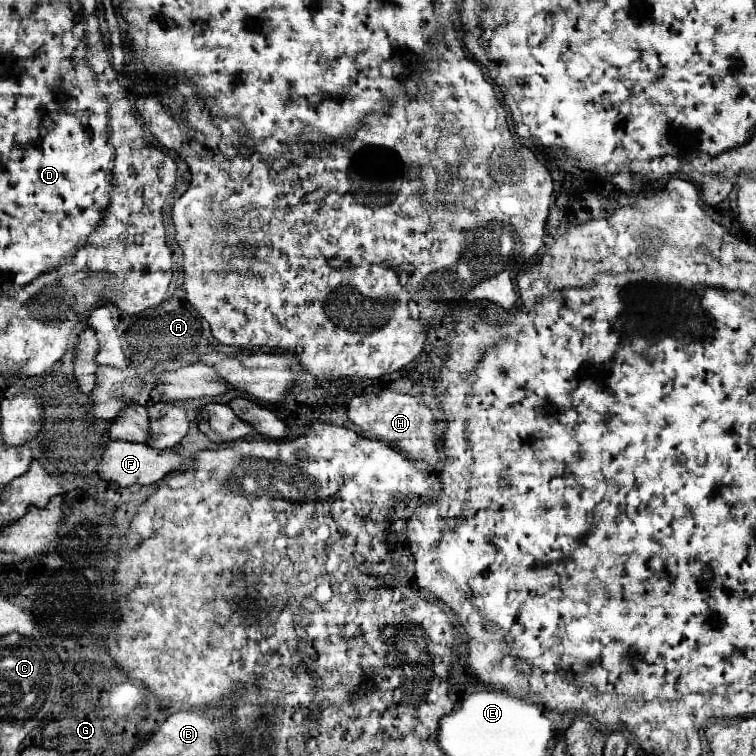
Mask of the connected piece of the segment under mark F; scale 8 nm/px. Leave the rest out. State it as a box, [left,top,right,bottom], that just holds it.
[98,440,184,486]

